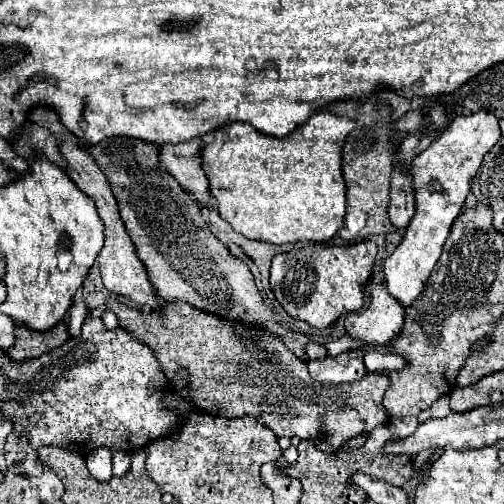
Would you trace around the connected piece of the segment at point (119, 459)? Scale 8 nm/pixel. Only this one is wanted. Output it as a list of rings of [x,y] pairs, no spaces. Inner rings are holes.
[[[124,452],[114,454],[114,476],[124,476],[130,468],[130,456]]]

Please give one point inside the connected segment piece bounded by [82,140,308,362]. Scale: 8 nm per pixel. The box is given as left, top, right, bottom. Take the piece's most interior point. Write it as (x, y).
(186, 262)

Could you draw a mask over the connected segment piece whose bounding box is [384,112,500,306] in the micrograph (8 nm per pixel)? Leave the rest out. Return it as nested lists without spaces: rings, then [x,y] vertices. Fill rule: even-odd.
[[[474,112],[470,116],[456,116],[446,130],[426,148],[426,152],[418,154],[412,162],[410,174],[414,178],[414,194],[416,194],[416,214],[410,220],[406,234],[394,254],[384,260],[384,274],[388,292],[400,300],[402,306],[410,306],[424,290],[424,284],[434,270],[446,236],[454,220],[460,216],[466,196],[470,194],[470,180],[478,174],[482,158],[486,152],[494,148],[500,140],[500,126],[494,114]],[[430,182],[440,184],[440,192],[428,186]]]

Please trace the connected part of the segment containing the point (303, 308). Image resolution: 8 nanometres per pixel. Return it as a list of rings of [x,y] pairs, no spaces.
[[[372,240],[348,246],[308,244],[302,250],[274,256],[270,268],[270,286],[280,306],[298,320],[314,328],[334,324],[342,314],[356,312],[364,306],[364,286],[372,274],[376,244]]]

